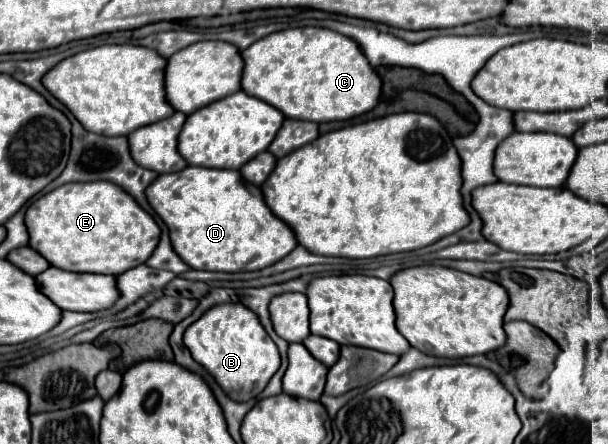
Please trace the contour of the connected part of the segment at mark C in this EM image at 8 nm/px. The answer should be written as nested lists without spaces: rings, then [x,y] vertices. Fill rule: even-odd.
[[[297,27],[271,33],[247,49],[241,51],[243,57],[243,75],[241,75],[241,89],[275,109],[279,109],[289,119],[303,119],[303,121],[343,121],[357,117],[365,111],[371,111],[381,93],[381,79],[373,71],[373,67],[363,59],[363,53],[355,45],[353,39],[339,35],[331,29],[321,27]]]

